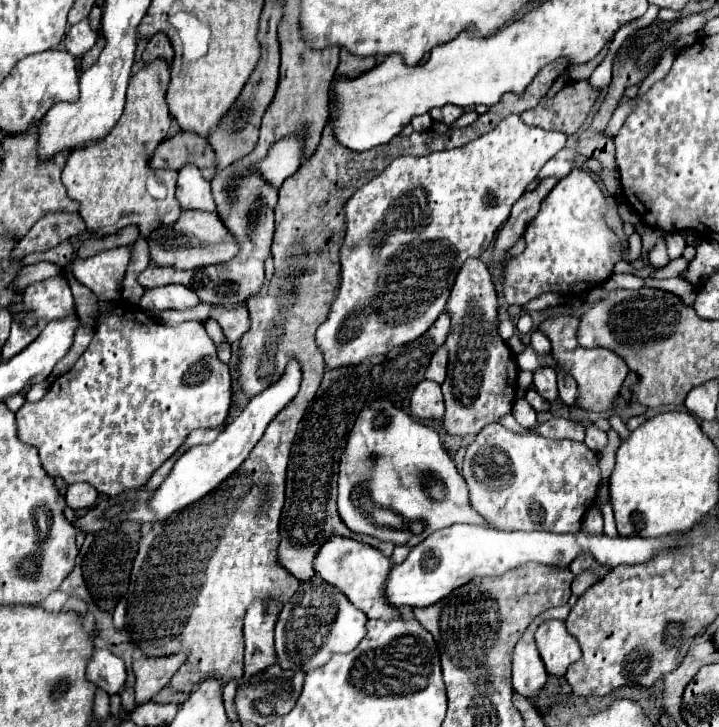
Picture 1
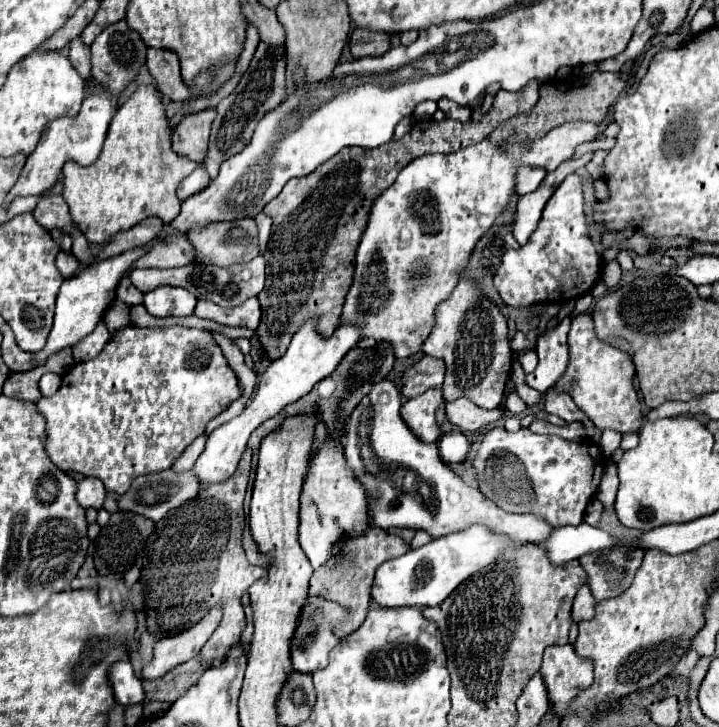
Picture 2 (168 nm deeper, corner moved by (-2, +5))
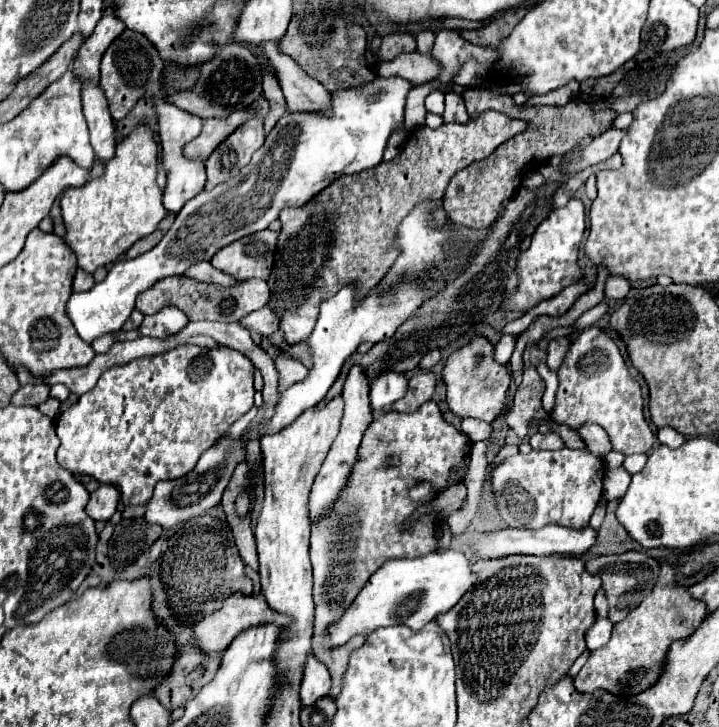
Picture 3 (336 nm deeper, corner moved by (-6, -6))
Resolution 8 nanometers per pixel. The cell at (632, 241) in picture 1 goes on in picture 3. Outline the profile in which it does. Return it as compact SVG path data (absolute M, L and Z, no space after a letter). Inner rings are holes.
M610 276L606 280L606 286L604 286L604 294L612 300L622 300L626 298L630 292L630 284L628 280L624 280L622 276Z

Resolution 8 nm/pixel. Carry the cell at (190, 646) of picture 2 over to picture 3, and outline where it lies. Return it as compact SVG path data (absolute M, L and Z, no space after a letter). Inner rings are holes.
M236 592L236 594L230 594L224 600L224 604L222 604L220 610L204 616L196 624L194 636L196 636L196 642L198 642L200 650L206 656L216 656L216 654L222 654L230 646L230 642L234 640L234 636L238 636L238 632L242 632L242 630L246 630L246 628L250 628L254 624L262 624L262 622L276 622L276 624L288 626L292 622L292 618L286 616L286 614L280 614L280 612L272 610L262 594L258 594L258 596L244 596L244 594Z

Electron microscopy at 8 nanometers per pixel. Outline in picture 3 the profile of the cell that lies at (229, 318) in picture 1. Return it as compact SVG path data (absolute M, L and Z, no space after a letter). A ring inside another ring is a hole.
M264 306L258 312L246 316L246 320L240 320L240 324L248 330L256 330L262 336L272 336L280 328L280 318L272 312L270 306Z

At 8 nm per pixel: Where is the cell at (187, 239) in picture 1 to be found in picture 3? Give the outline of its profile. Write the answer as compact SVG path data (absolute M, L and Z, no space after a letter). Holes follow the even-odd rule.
M262 230L258 234L246 236L246 240L236 240L228 244L222 252L218 252L212 260L214 268L226 270L240 280L262 278L268 280L270 270L274 266L274 252L276 252L278 232Z

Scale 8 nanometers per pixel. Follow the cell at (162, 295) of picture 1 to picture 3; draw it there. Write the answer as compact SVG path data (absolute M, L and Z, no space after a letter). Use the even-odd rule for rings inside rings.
M166 306L162 312L154 316L146 316L144 322L140 324L138 332L140 336L150 336L150 338L168 338L176 332L180 332L188 324L187 316L175 306Z

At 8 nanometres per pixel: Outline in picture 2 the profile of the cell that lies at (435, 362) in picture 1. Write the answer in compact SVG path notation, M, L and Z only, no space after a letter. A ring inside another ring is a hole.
M424 355L414 367L404 373L404 397L416 397L430 387L442 387L444 381L444 361L440 357Z

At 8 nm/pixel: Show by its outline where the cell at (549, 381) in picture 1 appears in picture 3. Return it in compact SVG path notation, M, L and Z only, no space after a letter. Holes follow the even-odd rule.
M584 424L578 434L582 436L582 440L586 442L588 450L598 456L598 458L604 458L610 450L612 450L612 442L610 442L610 436L606 434L606 430L598 424Z

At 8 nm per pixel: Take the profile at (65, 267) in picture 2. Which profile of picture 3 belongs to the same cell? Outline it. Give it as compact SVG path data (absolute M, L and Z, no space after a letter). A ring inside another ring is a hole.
M82 268L76 270L76 276L74 276L74 292L86 292L86 290L90 290L94 284L96 284L96 282L94 282L94 276L92 276L92 274L84 272Z

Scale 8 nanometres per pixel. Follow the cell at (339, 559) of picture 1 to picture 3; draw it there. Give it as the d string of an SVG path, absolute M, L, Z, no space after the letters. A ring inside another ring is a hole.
M356 364L350 368L348 372L348 378L346 378L346 384L344 384L344 416L342 416L342 426L340 426L340 432L314 480L314 486L312 486L312 492L310 492L310 520L318 520L322 518L330 506L334 504L334 500L338 498L340 490L346 486L346 480L350 476L350 468L356 464L358 460L358 448L360 448L360 442L362 442L362 436L366 432L366 428L370 426L370 422L374 420L372 418L372 408L370 408L370 382L366 378L366 374L362 372L362 368Z

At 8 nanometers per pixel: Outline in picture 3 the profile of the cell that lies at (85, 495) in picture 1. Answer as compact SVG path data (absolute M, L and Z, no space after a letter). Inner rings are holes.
M100 486L96 492L90 494L90 502L86 506L86 514L92 518L92 520L102 520L102 522L108 522L112 518L112 514L116 512L118 508L118 500L120 500L120 494L114 486Z

